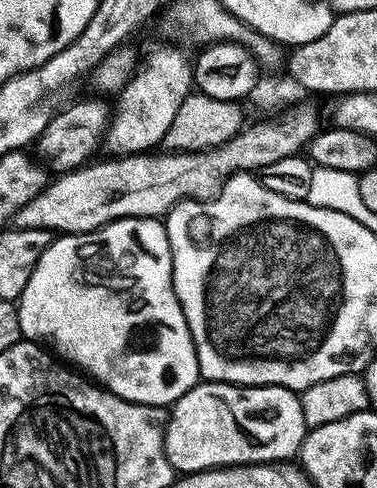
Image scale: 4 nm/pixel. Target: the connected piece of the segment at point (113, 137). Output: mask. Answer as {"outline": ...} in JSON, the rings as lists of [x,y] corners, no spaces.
{"outline":[[[158,49],[151,55],[146,66],[130,78],[130,82],[117,94],[118,106],[114,114],[109,114],[108,124],[104,130],[104,149],[110,155],[133,155],[145,153],[161,146],[168,135],[168,127],[172,127],[172,119],[176,119],[176,111],[180,111],[180,103],[192,92],[191,62],[176,49]]]}

